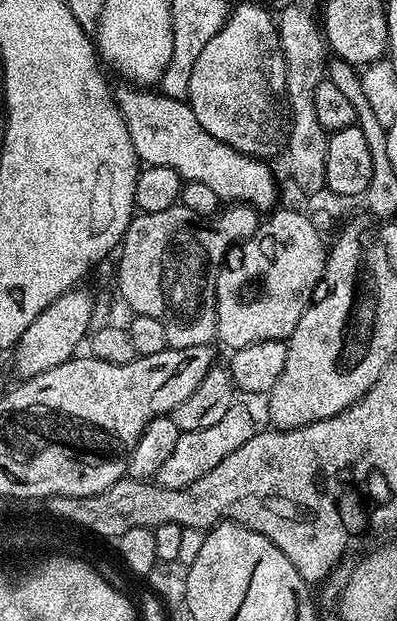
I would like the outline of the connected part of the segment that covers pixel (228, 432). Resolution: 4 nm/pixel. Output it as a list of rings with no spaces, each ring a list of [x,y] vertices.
[[[236,404],[229,408],[229,412],[225,412],[225,416],[221,416],[221,420],[217,420],[217,424],[204,430],[180,433],[169,460],[161,464],[157,475],[158,485],[165,488],[185,488],[193,484],[193,480],[201,480],[205,472],[213,472],[213,468],[217,468],[217,464],[225,460],[225,456],[237,452],[237,448],[241,448],[241,444],[245,444],[245,440],[252,438],[256,432],[254,416],[242,404]]]

